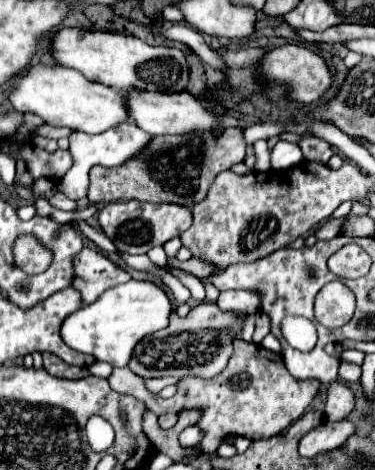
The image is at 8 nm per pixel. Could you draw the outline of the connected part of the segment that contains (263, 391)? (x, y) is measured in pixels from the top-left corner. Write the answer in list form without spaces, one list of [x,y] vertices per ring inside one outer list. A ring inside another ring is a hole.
[[[242,339],[234,341],[232,361],[228,363],[228,369],[220,373],[220,377],[208,381],[198,377],[186,377],[182,381],[184,383],[178,387],[178,395],[174,395],[172,399],[162,399],[150,393],[144,385],[144,379],[132,373],[130,369],[114,369],[114,373],[108,377],[108,383],[114,391],[138,397],[156,415],[170,411],[180,413],[182,409],[192,407],[204,409],[202,419],[198,421],[198,427],[202,427],[206,433],[200,443],[200,449],[204,453],[216,451],[220,439],[228,435],[244,435],[250,439],[268,439],[272,435],[280,435],[284,429],[290,427],[290,423],[294,423],[308,411],[310,403],[314,401],[320,389],[318,379],[296,381],[288,373],[280,353],[272,353],[258,343],[246,343]]]

